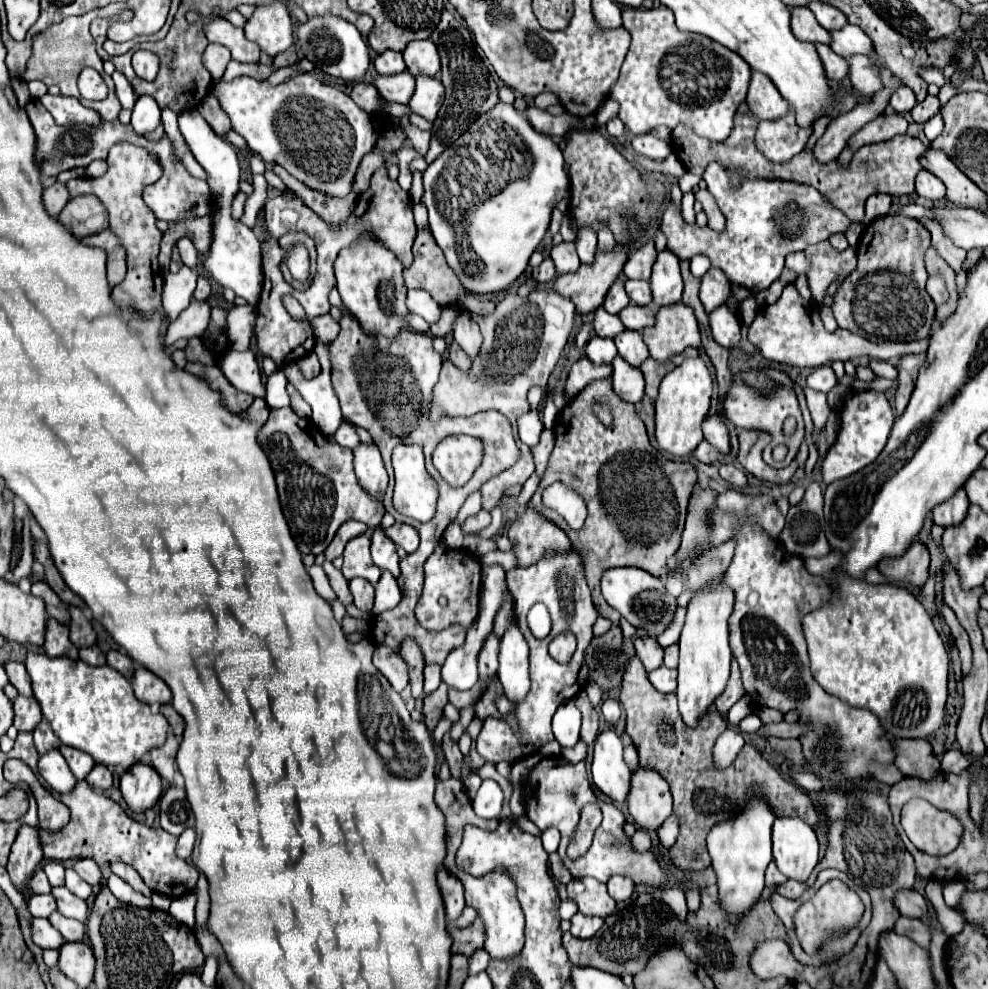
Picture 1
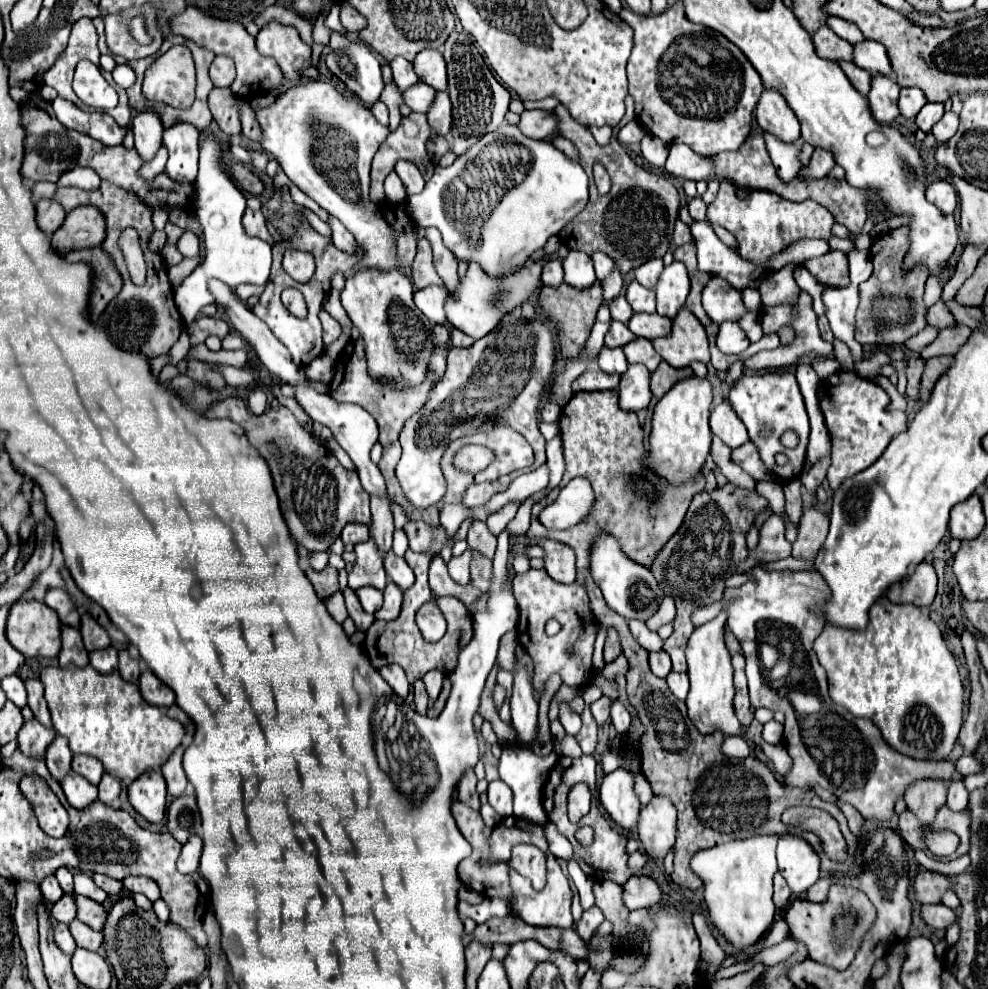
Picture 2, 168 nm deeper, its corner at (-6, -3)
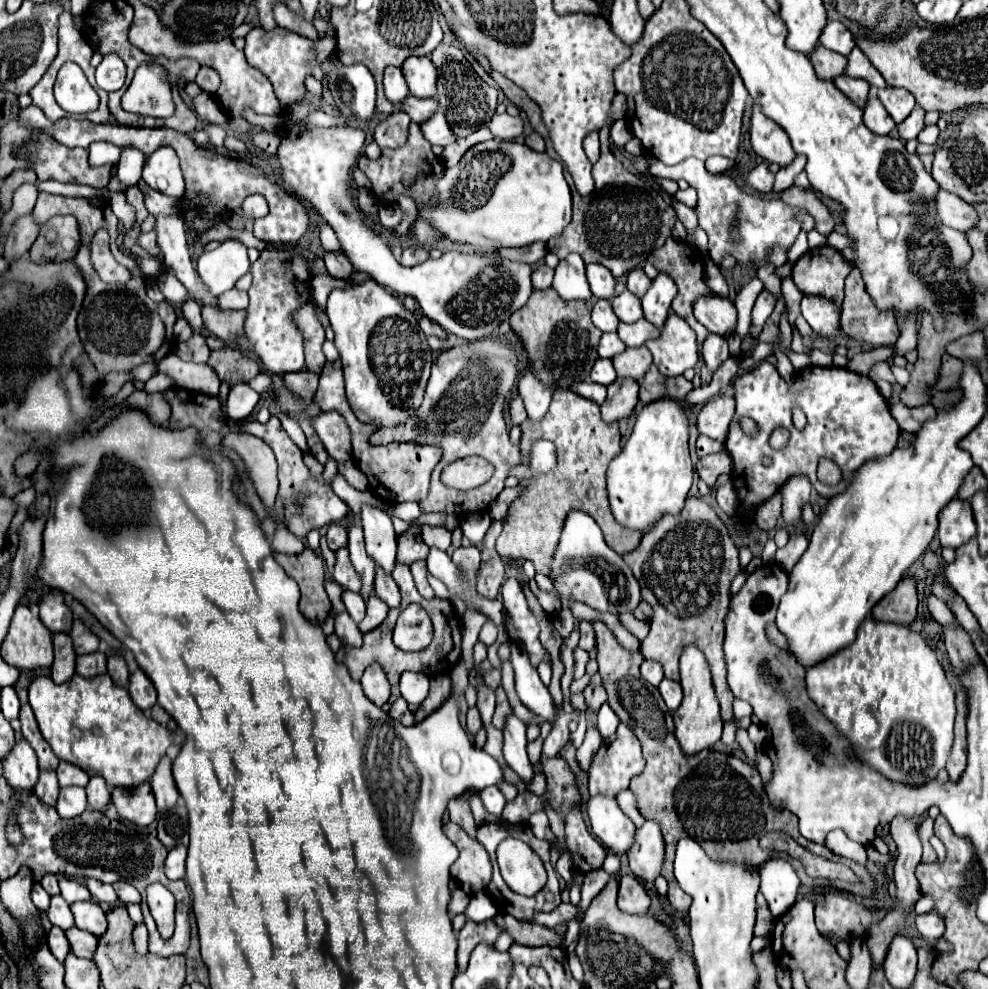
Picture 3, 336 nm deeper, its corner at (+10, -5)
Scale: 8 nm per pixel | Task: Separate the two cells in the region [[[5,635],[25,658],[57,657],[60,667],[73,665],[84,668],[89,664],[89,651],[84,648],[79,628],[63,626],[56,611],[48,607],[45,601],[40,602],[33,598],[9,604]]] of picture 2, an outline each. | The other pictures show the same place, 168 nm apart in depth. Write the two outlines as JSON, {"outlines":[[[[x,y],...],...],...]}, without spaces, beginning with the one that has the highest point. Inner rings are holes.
{"outlines":[[[[18,600],[9,604],[5,635],[8,641],[25,658],[55,658],[61,649],[61,622],[60,618],[45,601]]],[[[61,626],[61,649],[57,656],[58,666],[69,665],[84,668],[89,664],[89,651],[84,648],[79,628]]]]}

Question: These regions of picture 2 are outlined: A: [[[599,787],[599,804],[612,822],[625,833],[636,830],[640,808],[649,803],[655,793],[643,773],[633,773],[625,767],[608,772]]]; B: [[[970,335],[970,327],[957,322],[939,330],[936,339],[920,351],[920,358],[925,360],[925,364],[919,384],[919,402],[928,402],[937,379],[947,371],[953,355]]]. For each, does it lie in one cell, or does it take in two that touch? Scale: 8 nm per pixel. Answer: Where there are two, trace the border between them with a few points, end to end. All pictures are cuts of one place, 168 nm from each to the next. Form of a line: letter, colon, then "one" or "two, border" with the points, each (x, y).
A: two, border (635, 777), (634, 789), (641, 805)
B: two, border (952, 356), (935, 355), (925, 360)

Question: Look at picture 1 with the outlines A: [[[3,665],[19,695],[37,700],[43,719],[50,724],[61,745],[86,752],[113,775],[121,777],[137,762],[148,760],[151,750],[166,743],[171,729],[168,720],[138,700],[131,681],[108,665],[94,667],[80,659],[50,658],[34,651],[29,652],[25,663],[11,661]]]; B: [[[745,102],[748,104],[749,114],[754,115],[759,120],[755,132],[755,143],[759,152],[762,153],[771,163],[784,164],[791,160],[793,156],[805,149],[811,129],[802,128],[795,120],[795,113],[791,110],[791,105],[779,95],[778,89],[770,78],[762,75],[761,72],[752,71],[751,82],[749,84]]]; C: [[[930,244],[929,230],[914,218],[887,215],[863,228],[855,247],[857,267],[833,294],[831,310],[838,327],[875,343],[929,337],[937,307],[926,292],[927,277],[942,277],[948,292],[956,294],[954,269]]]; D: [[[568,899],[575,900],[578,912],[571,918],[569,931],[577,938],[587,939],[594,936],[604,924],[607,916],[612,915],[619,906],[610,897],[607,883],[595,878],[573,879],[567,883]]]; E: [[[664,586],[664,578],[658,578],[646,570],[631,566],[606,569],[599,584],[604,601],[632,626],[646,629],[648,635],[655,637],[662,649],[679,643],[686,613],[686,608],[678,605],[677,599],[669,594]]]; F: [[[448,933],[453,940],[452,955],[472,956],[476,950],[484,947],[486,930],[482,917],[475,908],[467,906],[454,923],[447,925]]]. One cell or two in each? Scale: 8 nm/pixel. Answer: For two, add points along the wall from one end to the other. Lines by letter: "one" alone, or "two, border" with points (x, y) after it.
A: two, border (25, 663), (30, 680), (33, 696)
B: two, border (790, 110), (781, 118), (759, 121)
C: two, border (930, 245), (924, 255), (924, 266), (927, 276)
D: two, border (578, 911), (590, 915), (596, 914), (604, 919)
E: two, border (679, 605), (671, 622), (655, 637)
F: two, border (477, 915), (469, 925), (462, 928), (452, 923)

